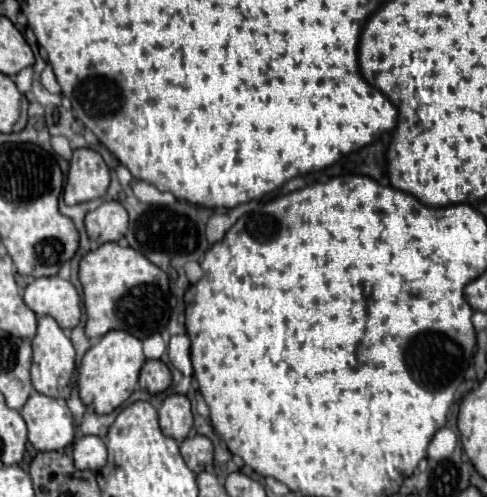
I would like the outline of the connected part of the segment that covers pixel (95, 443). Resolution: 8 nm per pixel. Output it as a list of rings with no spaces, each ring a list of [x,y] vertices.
[[[82,436],[74,442],[72,458],[78,470],[98,472],[106,464],[106,444],[98,436]]]

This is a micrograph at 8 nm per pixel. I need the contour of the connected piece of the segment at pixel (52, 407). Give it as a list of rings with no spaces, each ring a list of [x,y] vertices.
[[[34,392],[24,408],[20,410],[24,422],[28,424],[28,440],[38,452],[46,450],[64,450],[66,446],[72,444],[74,440],[74,422],[72,422],[72,412],[68,410],[66,402],[62,398],[48,398],[40,392]]]

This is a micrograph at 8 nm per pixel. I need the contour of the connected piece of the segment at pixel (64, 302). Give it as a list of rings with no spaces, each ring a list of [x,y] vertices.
[[[60,276],[36,278],[24,290],[26,306],[38,316],[52,316],[60,328],[74,328],[80,322],[80,298],[76,288]]]

